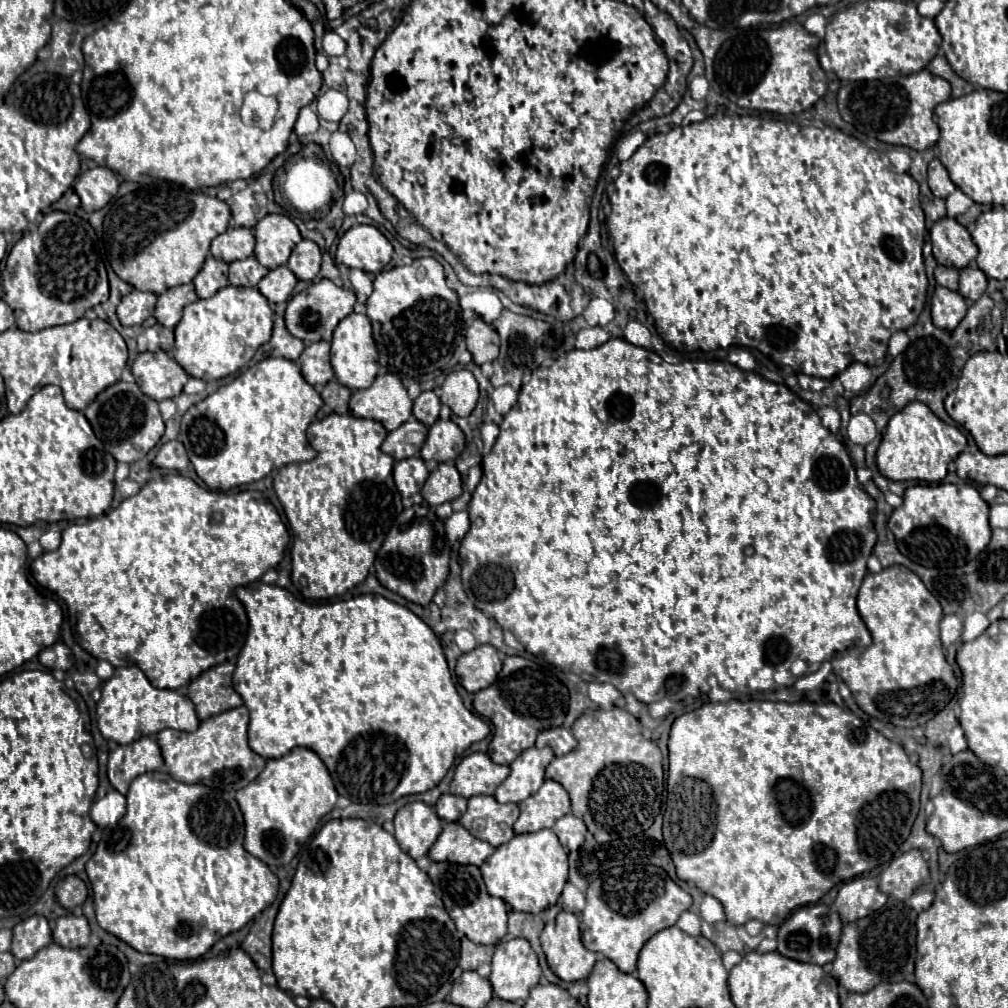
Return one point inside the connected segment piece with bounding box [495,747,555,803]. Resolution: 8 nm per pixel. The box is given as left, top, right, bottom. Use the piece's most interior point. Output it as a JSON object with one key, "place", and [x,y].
{"place":[527,774]}

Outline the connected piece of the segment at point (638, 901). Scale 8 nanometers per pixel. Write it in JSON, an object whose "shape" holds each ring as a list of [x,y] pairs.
{"shape":[[[655,865],[613,867],[587,887],[587,905],[583,909],[583,921],[581,921],[581,941],[589,951],[601,953],[607,959],[611,959],[623,973],[635,973],[637,957],[643,945],[655,933],[675,925],[679,915],[689,907],[691,907],[691,895],[683,891],[675,881],[671,881],[671,877],[661,867]]]}

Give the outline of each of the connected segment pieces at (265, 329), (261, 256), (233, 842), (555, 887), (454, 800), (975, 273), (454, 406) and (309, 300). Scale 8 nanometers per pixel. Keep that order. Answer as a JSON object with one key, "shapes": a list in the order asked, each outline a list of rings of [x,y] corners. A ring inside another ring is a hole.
{"shapes":[[[[223,287],[209,299],[197,299],[183,309],[183,317],[174,329],[175,361],[197,379],[213,381],[245,367],[255,351],[271,339],[273,311],[259,289]]],[[[265,215],[255,225],[255,257],[267,267],[275,269],[285,265],[291,249],[301,241],[297,225],[285,215]]],[[[163,771],[145,773],[137,779],[133,779],[133,783],[129,787],[129,793],[127,793],[127,813],[125,813],[125,817],[101,839],[101,843],[97,845],[97,851],[93,853],[93,857],[85,865],[87,877],[91,881],[91,889],[93,889],[97,923],[105,931],[113,933],[115,937],[119,937],[121,941],[125,941],[127,945],[137,949],[139,953],[153,953],[153,955],[161,955],[161,957],[177,959],[177,961],[189,961],[189,959],[197,959],[197,957],[205,955],[217,939],[245,927],[255,915],[259,915],[263,909],[267,909],[275,901],[275,895],[277,895],[277,885],[279,885],[277,877],[269,871],[269,867],[261,859],[257,859],[257,857],[253,857],[245,851],[243,837],[245,837],[243,815],[239,811],[237,801],[229,793],[209,789],[205,785],[181,783],[181,781],[171,779]]],[[[551,829],[523,833],[515,835],[509,843],[499,845],[495,853],[481,865],[481,873],[487,891],[493,897],[503,899],[511,911],[539,913],[549,905],[555,905],[563,891],[567,881],[567,853]]],[[[441,795],[437,805],[435,805],[435,811],[441,819],[445,821],[459,821],[459,817],[465,813],[467,809],[467,799],[465,797],[459,797],[459,795]]],[[[969,265],[961,269],[961,279],[959,279],[959,293],[969,299],[977,301],[987,289],[987,277],[977,265]]],[[[459,369],[445,377],[441,387],[441,403],[447,405],[455,415],[469,417],[479,399],[479,387],[471,371]]],[[[321,279],[319,283],[313,283],[305,291],[297,293],[289,303],[285,311],[285,325],[289,333],[301,341],[315,343],[315,341],[331,341],[331,333],[337,327],[337,323],[347,317],[353,311],[355,305],[355,293],[345,291],[343,287],[337,287],[329,279]]]]}

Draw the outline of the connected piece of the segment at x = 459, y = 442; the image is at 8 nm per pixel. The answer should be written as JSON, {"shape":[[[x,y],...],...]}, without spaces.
{"shape":[[[437,419],[431,425],[429,435],[421,447],[421,457],[423,461],[435,459],[439,463],[445,463],[457,459],[463,449],[465,449],[463,431],[453,421]]]}

